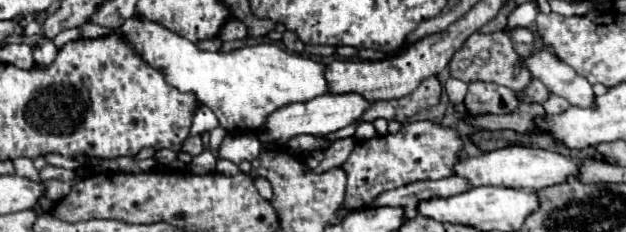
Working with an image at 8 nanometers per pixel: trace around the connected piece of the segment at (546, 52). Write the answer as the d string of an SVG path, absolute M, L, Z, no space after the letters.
M537 40L537 52L527 60L533 78L539 78L551 94L565 98L571 106L593 106L593 86L575 74L573 68L563 64L551 48L543 48Z

